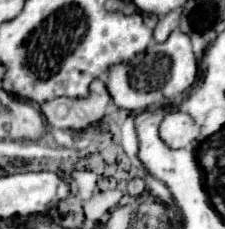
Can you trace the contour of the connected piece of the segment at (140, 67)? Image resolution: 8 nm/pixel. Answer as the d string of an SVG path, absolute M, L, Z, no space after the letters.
M176 29L168 37L168 41L152 45L146 53L138 55L134 61L110 67L106 85L114 103L120 109L146 111L146 109L162 107L168 99L182 95L196 81L196 73L198 73L198 65L190 45L190 37L180 29Z

